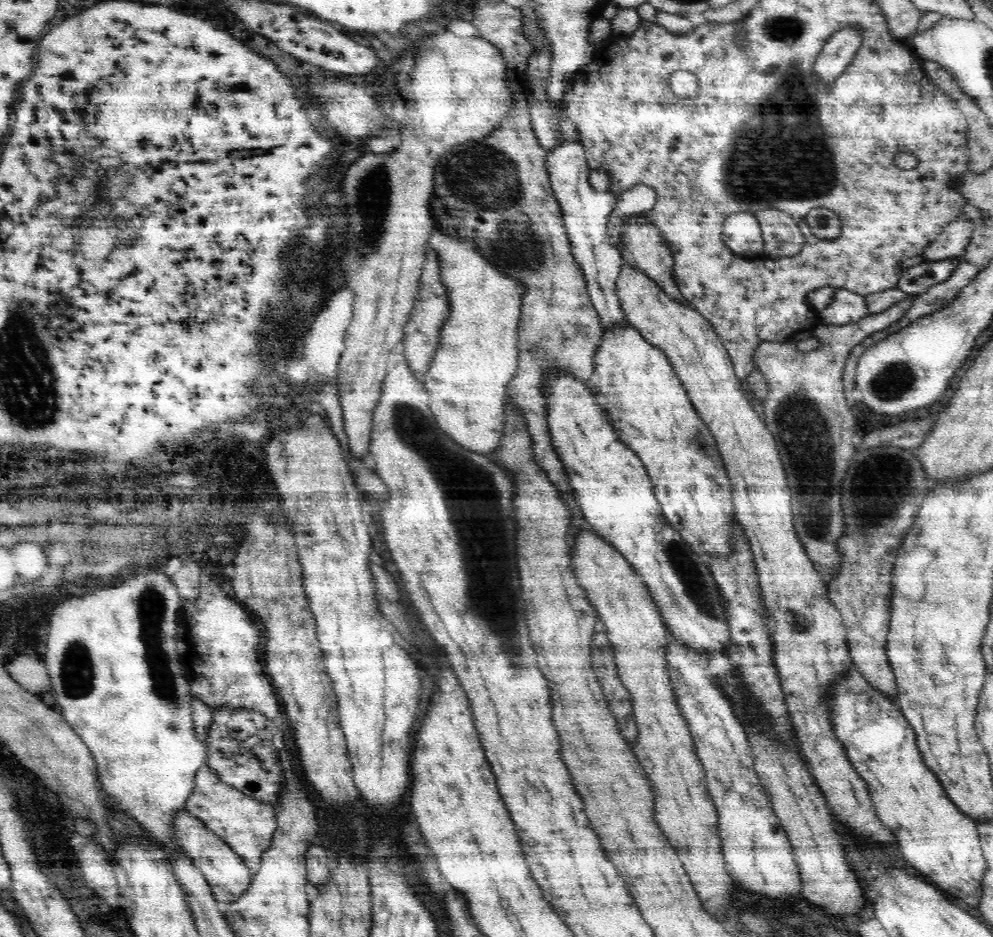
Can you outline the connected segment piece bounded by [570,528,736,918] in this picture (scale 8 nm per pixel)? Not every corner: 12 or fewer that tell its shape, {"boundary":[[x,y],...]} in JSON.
{"boundary":[[598,533],[571,567],[632,700],[655,821],[706,912],[735,886],[644,579]]}

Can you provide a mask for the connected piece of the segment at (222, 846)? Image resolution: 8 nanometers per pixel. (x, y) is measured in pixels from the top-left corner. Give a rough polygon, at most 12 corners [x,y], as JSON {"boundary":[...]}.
{"boundary":[[185,808],[173,818],[179,850],[219,903],[245,893],[254,874]]}

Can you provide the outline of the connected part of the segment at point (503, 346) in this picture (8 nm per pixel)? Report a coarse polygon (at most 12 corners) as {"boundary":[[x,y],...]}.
{"boundary":[[434,229],[450,314],[420,380],[489,456],[519,364],[518,279]]}

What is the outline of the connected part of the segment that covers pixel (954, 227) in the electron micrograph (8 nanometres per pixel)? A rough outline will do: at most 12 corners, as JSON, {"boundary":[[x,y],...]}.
{"boundary":[[966,216],[947,224],[922,251],[923,260],[964,257],[975,225]]}

